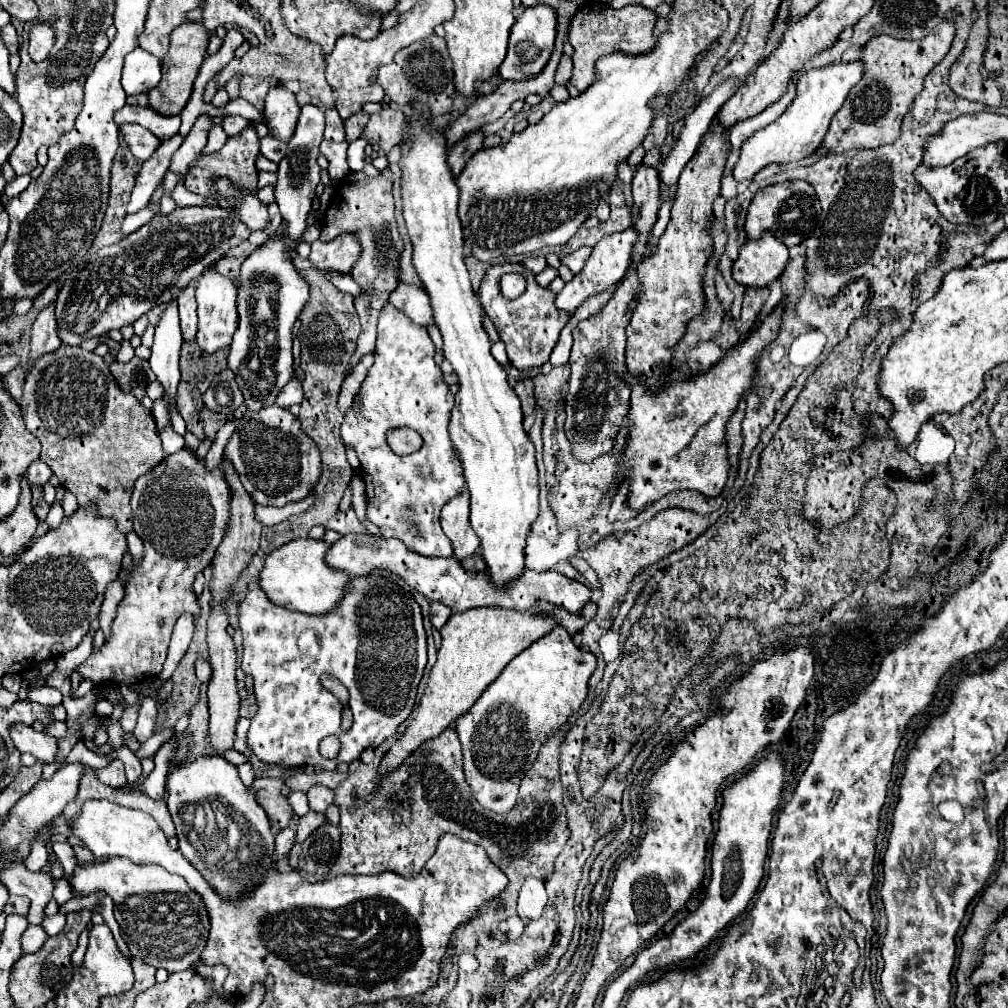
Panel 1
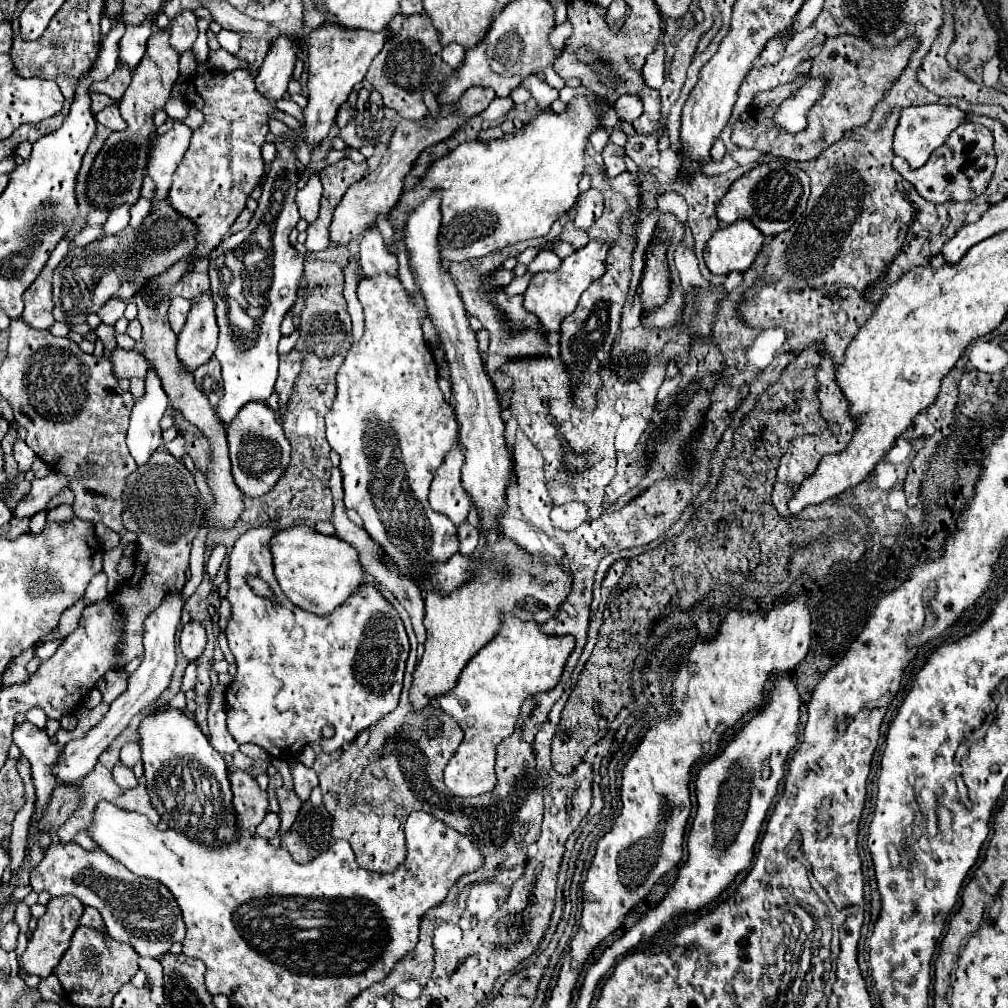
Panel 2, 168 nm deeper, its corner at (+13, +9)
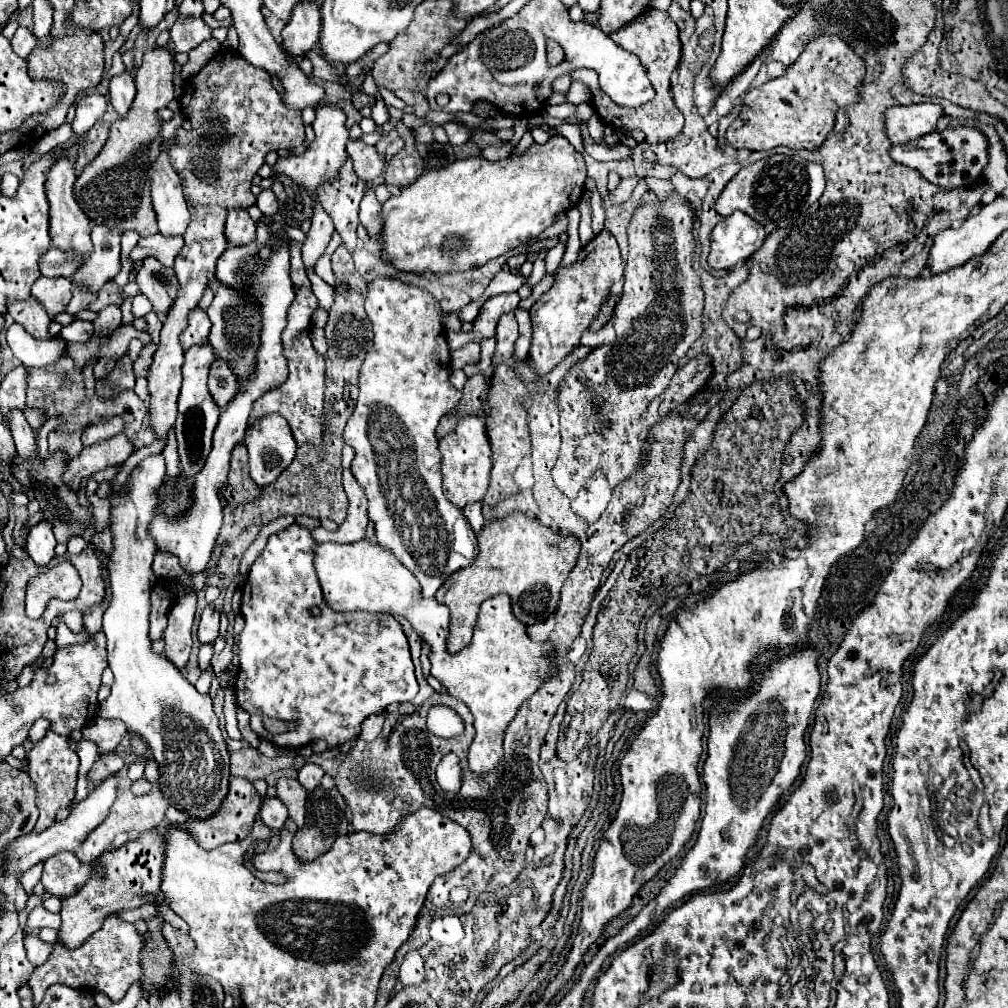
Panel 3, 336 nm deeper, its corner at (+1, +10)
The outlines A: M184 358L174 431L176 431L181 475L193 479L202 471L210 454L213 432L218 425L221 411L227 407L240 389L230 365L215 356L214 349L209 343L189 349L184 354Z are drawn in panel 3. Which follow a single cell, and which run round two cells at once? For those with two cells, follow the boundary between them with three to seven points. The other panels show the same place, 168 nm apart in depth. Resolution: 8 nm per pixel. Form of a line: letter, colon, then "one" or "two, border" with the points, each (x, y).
A: two, border (216, 358), (209, 365), (206, 385), (220, 411)

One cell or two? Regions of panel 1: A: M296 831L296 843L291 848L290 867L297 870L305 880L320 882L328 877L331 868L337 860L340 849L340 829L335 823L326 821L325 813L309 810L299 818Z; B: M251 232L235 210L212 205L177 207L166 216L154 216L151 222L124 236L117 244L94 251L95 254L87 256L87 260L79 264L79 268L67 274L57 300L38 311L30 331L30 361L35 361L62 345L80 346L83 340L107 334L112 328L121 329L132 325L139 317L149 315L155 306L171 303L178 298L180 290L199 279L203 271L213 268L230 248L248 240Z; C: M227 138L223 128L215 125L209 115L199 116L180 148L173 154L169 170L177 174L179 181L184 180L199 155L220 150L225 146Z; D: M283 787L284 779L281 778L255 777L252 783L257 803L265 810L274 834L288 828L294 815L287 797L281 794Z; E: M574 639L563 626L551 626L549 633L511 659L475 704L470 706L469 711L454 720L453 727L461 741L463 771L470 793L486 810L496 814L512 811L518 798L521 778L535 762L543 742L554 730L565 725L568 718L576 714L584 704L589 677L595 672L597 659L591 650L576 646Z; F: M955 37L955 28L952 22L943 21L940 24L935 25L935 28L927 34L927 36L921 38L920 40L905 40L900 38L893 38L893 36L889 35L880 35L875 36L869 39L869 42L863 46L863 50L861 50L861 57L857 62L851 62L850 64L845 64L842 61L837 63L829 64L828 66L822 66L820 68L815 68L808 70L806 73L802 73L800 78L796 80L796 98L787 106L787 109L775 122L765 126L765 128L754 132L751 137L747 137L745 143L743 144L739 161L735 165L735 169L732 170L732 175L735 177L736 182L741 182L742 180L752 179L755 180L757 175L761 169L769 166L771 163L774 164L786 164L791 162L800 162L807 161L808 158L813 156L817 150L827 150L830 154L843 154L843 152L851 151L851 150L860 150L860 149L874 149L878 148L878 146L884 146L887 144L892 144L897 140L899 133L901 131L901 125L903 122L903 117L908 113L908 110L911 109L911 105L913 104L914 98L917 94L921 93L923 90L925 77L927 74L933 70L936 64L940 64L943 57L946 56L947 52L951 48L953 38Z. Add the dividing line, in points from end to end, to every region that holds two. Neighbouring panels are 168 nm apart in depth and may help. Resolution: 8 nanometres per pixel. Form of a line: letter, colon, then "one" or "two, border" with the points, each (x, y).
A: two, border (326, 821), (315, 828), (302, 841), (296, 843)
B: two, border (54, 303), (57, 332), (63, 344)
C: two, border (214, 124), (206, 135), (207, 141), (201, 150), (201, 154)
D: one
E: one
F: two, border (859, 60), (862, 64), (862, 75), (830, 119), (818, 149)

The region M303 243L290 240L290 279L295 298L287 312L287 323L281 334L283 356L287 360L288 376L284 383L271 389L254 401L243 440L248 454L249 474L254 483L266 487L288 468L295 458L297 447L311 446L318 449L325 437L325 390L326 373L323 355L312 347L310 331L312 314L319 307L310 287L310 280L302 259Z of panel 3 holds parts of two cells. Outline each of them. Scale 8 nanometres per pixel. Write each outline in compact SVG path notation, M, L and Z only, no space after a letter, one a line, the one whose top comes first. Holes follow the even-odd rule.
M290 240L291 268L289 273L294 285L295 298L288 308L287 323L281 334L283 356L287 360L287 380L254 401L247 422L248 426L251 427L257 423L257 420L261 420L268 415L280 415L290 425L297 447L303 445L318 449L323 444L325 437L325 360L323 355L314 350L312 340L310 340L310 331L314 327L312 314L319 305L316 296L310 290L311 282L306 273L308 269L306 269L302 259L302 245L303 243Z
M268 415L257 420L257 423L246 429L243 443L247 449L250 477L260 487L275 483L278 476L292 463L297 451L290 425L280 415Z

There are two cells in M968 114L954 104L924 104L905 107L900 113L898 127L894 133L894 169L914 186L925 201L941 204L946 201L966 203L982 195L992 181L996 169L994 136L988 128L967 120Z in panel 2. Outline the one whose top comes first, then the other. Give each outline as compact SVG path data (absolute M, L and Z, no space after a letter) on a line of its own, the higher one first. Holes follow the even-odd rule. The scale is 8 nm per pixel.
M924 104L921 106L905 107L900 113L898 127L894 133L893 150L896 156L906 159L911 170L920 169L928 162L932 153L946 144L946 139L960 125L967 122L966 112L954 104Z
M967 120L950 134L946 144L932 153L920 169L911 170L906 159L895 156L894 169L906 179L907 184L914 186L925 201L941 204L946 201L960 201L966 203L974 201L982 195L992 181L996 169L996 150L994 150L994 136L988 128Z

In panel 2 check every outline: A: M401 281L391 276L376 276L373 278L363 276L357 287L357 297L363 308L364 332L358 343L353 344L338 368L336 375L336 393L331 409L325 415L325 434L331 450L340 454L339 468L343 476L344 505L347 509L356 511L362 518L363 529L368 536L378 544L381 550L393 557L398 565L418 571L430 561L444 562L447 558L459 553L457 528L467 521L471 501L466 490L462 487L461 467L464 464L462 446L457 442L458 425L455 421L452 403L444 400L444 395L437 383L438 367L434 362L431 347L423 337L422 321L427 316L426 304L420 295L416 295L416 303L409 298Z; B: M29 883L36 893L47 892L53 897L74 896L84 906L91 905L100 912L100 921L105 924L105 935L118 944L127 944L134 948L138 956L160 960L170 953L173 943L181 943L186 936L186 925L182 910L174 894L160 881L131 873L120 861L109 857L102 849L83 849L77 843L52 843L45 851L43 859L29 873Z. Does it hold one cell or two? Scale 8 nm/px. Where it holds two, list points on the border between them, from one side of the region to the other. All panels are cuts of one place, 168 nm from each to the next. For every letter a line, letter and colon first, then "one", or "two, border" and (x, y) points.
A: two, border (457, 442), (435, 470), (427, 496), (428, 504), (436, 512), (444, 515), (456, 528)
B: one

